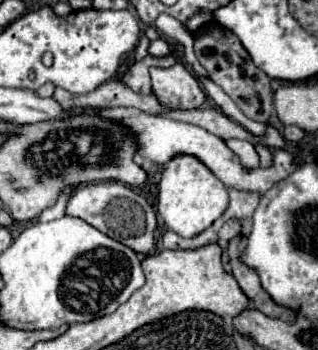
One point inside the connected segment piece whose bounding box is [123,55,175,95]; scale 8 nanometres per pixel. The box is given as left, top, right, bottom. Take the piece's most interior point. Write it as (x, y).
(136, 77)

